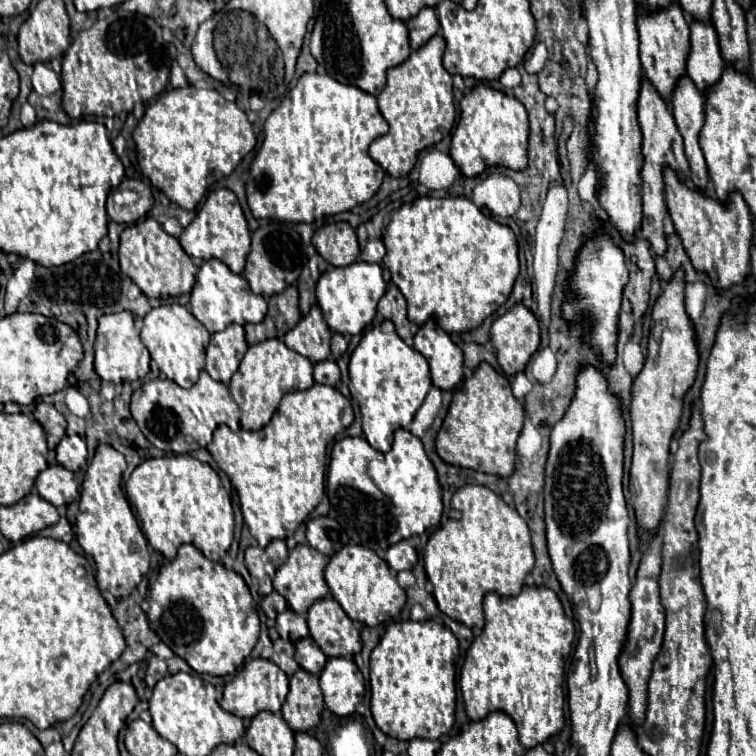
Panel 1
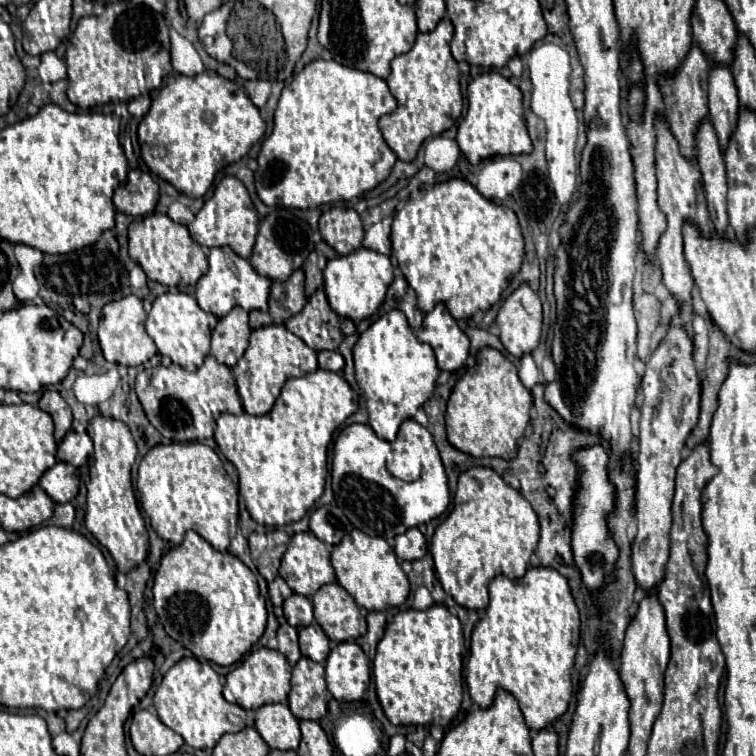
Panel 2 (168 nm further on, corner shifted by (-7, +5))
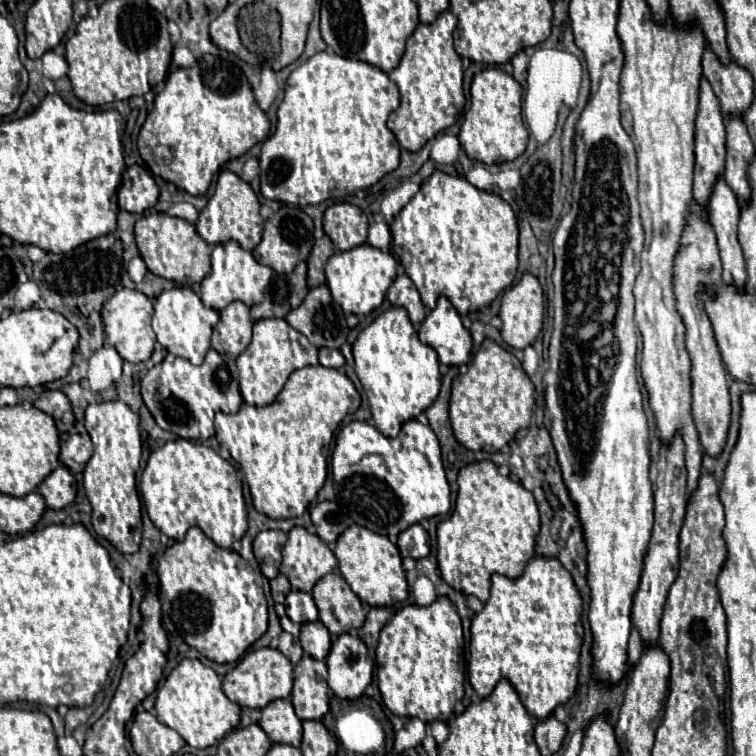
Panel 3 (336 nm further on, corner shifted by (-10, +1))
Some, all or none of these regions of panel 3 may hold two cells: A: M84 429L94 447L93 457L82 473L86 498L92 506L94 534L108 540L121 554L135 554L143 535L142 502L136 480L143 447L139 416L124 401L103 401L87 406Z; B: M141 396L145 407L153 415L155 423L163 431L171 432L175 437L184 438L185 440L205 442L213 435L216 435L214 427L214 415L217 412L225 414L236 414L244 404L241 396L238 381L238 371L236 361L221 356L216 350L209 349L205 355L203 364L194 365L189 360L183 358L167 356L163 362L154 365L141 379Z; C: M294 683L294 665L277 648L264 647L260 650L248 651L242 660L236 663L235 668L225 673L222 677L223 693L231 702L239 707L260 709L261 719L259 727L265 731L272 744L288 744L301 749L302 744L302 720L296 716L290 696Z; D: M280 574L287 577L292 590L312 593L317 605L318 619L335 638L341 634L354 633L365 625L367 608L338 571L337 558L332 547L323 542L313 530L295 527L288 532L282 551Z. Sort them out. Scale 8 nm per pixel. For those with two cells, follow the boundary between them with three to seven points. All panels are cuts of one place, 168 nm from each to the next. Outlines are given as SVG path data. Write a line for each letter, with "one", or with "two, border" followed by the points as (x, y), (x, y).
A: one
B: one
C: two, border (289, 698), (273, 699), (260, 709)
D: two, border (337, 571), (335, 570), (325, 575), (312, 588), (312, 592)

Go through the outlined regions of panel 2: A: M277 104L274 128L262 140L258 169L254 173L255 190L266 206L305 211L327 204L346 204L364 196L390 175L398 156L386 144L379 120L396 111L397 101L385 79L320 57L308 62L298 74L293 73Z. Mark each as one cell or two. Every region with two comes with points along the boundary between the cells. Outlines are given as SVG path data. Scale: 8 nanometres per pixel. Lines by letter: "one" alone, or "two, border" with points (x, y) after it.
A: one

